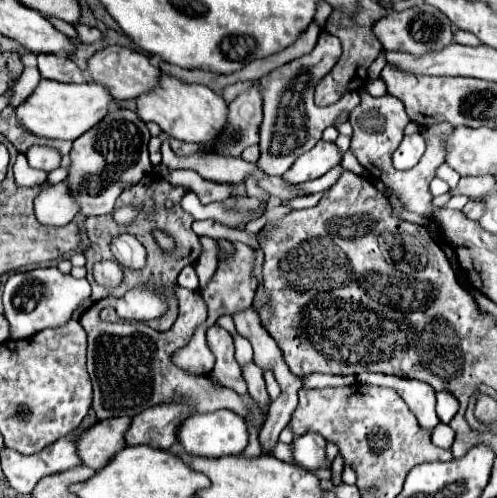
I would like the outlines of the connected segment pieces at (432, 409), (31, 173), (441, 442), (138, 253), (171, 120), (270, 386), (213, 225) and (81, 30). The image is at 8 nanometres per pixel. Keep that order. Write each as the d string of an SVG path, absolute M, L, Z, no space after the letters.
M362 374L362 384L368 386L386 386L396 390L406 402L412 414L416 416L422 430L432 430L440 422L436 416L436 394L434 390L418 380L400 378L400 376L386 376L386 374Z
M18 154L16 158L16 164L13 166L14 180L16 184L24 187L40 186L46 182L46 172L40 172L40 170L32 170L26 162L26 156L24 154Z
M438 424L434 430L432 430L432 442L440 448L450 448L452 442L454 442L454 432L448 424Z
M122 234L114 238L114 248L112 248L116 260L120 266L130 266L130 268L142 268L144 266L144 246L130 234Z
M160 72L158 86L136 98L138 116L144 122L156 122L164 134L182 142L212 142L214 134L226 124L226 102L220 94L202 84L186 84L168 72Z
M264 370L264 380L266 380L266 390L270 394L270 400L276 400L280 396L280 384L276 382L276 378L270 370Z
M213 220L194 221L194 232L198 236L210 236L216 240L225 239L230 242L239 240L239 230L228 228Z
M76 24L76 32L80 36L80 42L84 42L84 44L92 44L92 42L102 40L102 32L98 28L90 28L90 26L84 26L84 24Z

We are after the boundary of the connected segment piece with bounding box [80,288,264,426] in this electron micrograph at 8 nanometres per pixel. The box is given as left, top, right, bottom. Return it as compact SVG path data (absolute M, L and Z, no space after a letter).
M182 288L182 312L178 314L178 320L168 332L158 332L144 322L104 322L100 320L100 302L94 302L80 316L80 324L88 334L88 374L94 386L92 410L96 412L98 420L106 420L112 416L136 416L146 408L166 402L168 398L178 398L178 394L190 394L192 398L198 398L198 412L214 412L218 408L228 408L240 416L252 412L258 426L262 426L264 416L260 414L250 396L242 398L230 388L214 390L206 376L188 374L172 362L174 352L190 342L194 328L204 320L206 304L200 292L186 288Z

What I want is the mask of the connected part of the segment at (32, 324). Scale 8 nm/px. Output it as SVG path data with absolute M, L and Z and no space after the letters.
M36 268L24 274L12 274L2 288L2 304L4 316L10 324L8 340L24 340L32 334L62 326L72 318L72 314L90 298L90 282L86 278L72 278L70 274L62 274L58 268Z

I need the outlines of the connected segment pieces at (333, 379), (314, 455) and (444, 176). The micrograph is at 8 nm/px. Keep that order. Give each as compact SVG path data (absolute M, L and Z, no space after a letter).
M310 374L301 377L303 380L303 387L307 389L322 389L334 388L334 386L350 386L352 382L356 382L354 376L332 376L332 374Z
M308 432L302 436L296 436L292 442L292 454L294 454L294 462L298 466L316 470L324 466L324 448L326 448L326 440L320 434Z
M442 163L437 168L436 177L447 182L451 188L456 187L460 179L460 175L455 170L450 168L446 163Z

